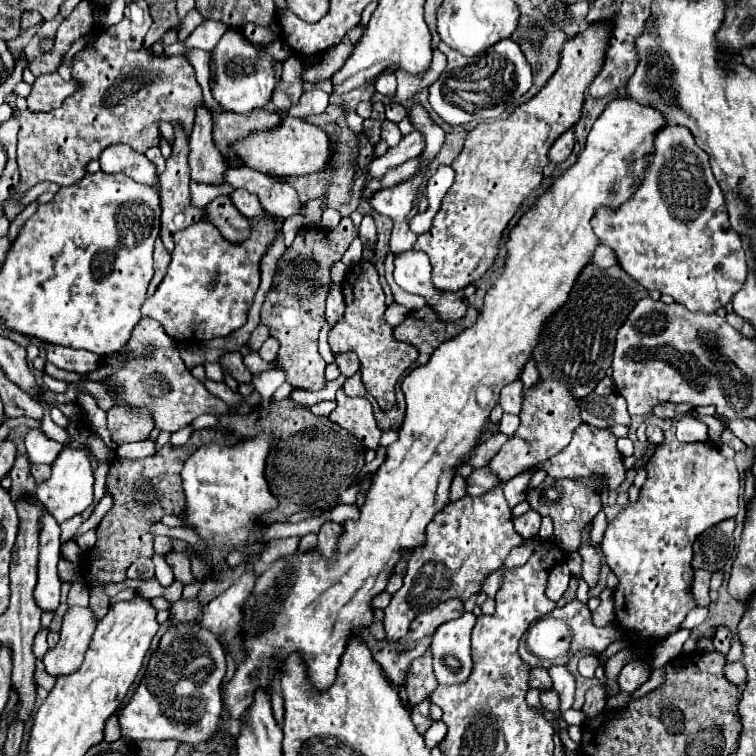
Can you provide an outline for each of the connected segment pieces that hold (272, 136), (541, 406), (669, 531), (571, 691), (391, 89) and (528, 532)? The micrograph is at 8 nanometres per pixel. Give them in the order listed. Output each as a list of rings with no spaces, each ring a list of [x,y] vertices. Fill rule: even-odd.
[[[287,116],[283,118],[281,126],[265,132],[265,134],[251,134],[245,140],[239,140],[233,150],[245,160],[245,164],[259,172],[269,172],[277,176],[305,176],[313,172],[327,170],[331,162],[331,140],[325,130],[315,124],[309,124],[301,118]]]
[[[539,378],[525,394],[523,394],[523,406],[519,412],[521,424],[517,432],[503,444],[503,448],[495,454],[489,468],[503,480],[511,480],[513,476],[521,474],[525,468],[535,466],[537,462],[549,460],[553,454],[561,452],[569,442],[571,434],[577,426],[583,424],[579,416],[579,400],[571,394],[571,390],[549,378]]]
[[[677,440],[657,446],[645,470],[647,480],[641,486],[639,500],[635,504],[629,504],[609,522],[601,542],[601,552],[619,580],[619,586],[613,594],[619,628],[641,646],[643,660],[647,662],[651,658],[649,648],[655,646],[661,638],[677,632],[685,614],[697,606],[691,596],[691,578],[693,578],[693,570],[689,568],[689,562],[693,558],[691,544],[703,530],[737,514],[739,474],[735,462],[725,458],[713,442],[685,444]]]
[[[551,666],[549,676],[553,680],[555,692],[561,698],[559,710],[561,712],[569,710],[573,706],[573,700],[575,700],[575,678],[573,678],[573,674],[565,666]]]
[[[395,72],[391,74],[381,74],[379,75],[377,81],[374,84],[375,89],[385,95],[394,96],[397,88],[397,81],[395,78]]]
[[[529,510],[527,514],[519,516],[513,520],[513,526],[515,526],[515,532],[517,534],[523,534],[525,538],[533,536],[539,532],[539,526],[541,526],[541,516],[537,516],[535,510]]]

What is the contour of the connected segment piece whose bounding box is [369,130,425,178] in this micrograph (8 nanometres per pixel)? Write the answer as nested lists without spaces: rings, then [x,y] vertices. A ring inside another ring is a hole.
[[[413,130],[411,134],[403,136],[401,142],[393,148],[387,150],[387,154],[383,154],[381,158],[375,158],[369,166],[369,178],[373,178],[373,174],[381,176],[385,170],[393,168],[393,166],[399,166],[401,162],[409,160],[409,158],[415,158],[417,154],[421,154],[425,148],[425,136],[423,132],[419,130]]]

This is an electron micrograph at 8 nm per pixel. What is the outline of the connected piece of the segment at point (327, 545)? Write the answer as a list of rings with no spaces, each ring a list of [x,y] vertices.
[[[327,522],[321,526],[319,530],[319,550],[321,554],[325,554],[325,558],[333,556],[333,550],[335,550],[335,542],[337,542],[337,534],[341,534],[341,528],[339,524],[333,524],[333,522]]]

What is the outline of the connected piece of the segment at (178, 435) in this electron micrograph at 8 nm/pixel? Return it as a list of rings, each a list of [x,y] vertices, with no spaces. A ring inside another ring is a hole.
[[[185,426],[185,428],[177,430],[177,432],[173,432],[173,436],[171,436],[171,444],[173,444],[173,446],[183,446],[183,444],[189,440],[191,434],[193,434],[193,426]]]

